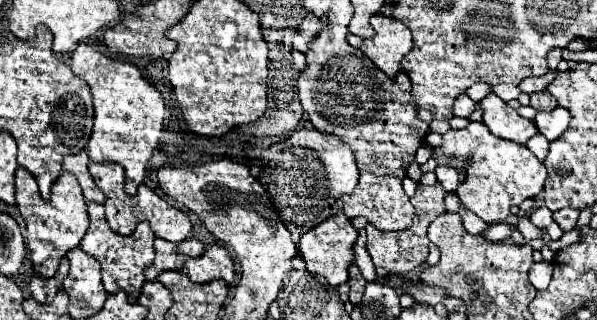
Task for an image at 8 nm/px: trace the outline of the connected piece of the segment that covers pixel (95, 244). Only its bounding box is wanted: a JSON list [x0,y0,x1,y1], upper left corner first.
[80,203,156,303]

